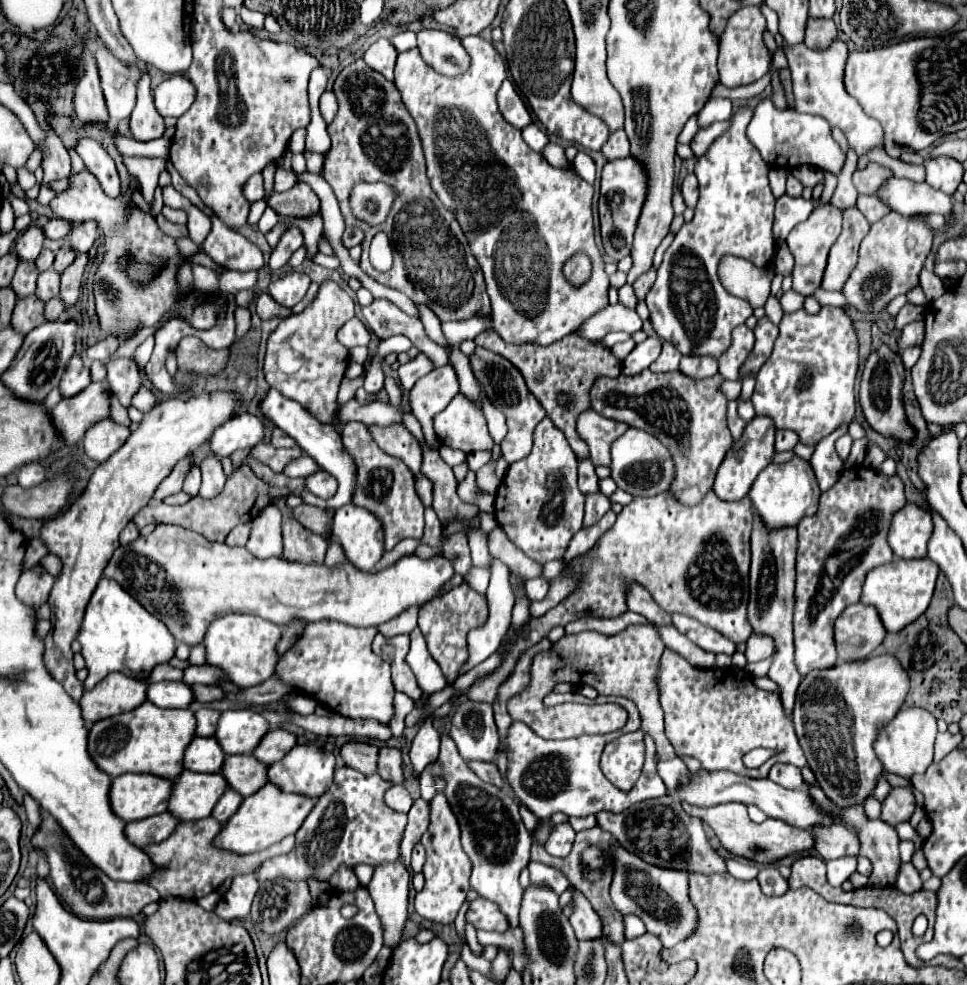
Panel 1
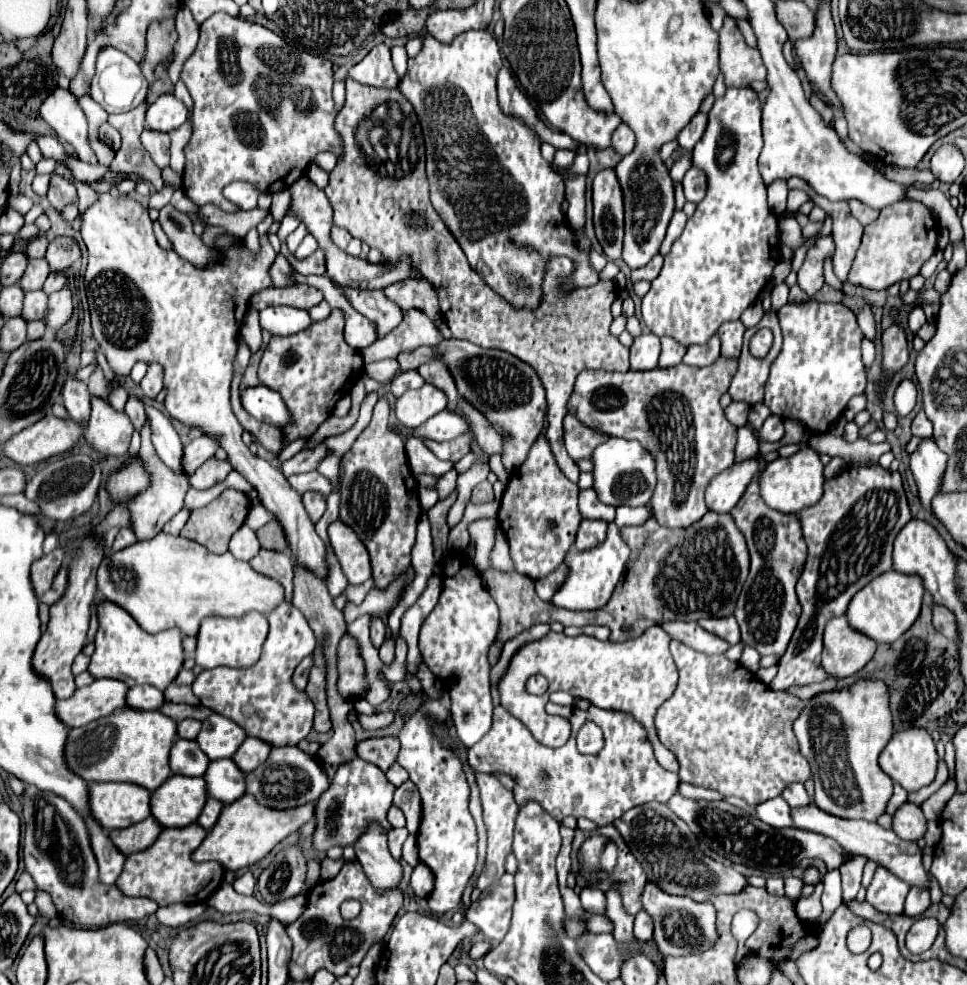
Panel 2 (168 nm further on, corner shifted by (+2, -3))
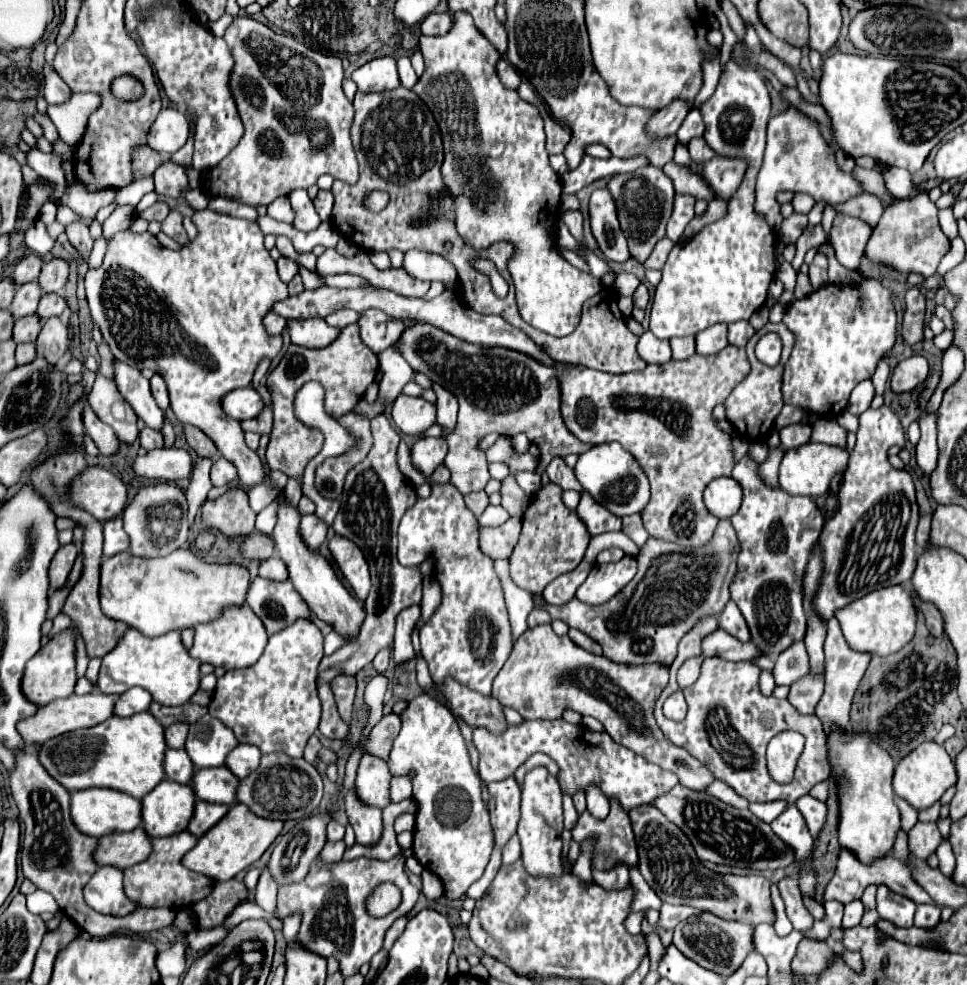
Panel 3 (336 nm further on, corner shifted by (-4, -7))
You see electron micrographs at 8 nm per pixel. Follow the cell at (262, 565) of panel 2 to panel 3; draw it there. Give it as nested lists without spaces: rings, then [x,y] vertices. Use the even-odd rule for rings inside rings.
[[[257,577],[247,593],[247,605],[263,621],[267,635],[279,633],[297,619],[309,619],[311,611],[299,593],[295,593],[291,581],[267,581]]]

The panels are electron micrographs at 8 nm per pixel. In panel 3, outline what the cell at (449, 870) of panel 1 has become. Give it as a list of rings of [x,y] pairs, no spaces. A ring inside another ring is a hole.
[[[419,695],[409,703],[401,721],[403,727],[393,743],[387,765],[393,777],[413,773],[413,801],[417,805],[413,855],[423,867],[441,877],[449,899],[459,899],[483,875],[495,845],[489,813],[481,799],[481,779],[471,765],[457,719],[447,707],[435,703],[429,695]]]

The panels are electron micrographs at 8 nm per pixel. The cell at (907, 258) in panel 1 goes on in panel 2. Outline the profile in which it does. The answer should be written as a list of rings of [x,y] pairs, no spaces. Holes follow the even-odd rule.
[[[901,201],[881,209],[877,221],[865,227],[861,247],[855,263],[849,271],[849,283],[873,291],[883,291],[903,279],[911,279],[919,273],[921,265],[937,249],[937,223],[931,213],[917,201]]]

